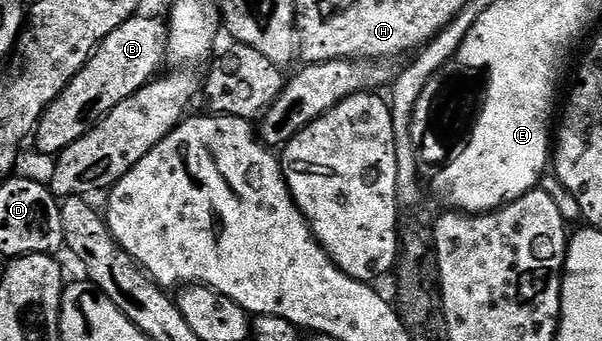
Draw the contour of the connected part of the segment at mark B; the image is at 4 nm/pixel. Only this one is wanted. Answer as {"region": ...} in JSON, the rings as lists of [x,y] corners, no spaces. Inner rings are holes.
{"region":[[[129,17],[88,59],[88,63],[68,83],[68,87],[46,108],[32,134],[32,141],[50,159],[57,158],[76,139],[80,139],[92,126],[109,115],[112,107],[124,103],[136,91],[159,76],[158,68],[166,61],[166,34],[168,25],[158,17]]]}

